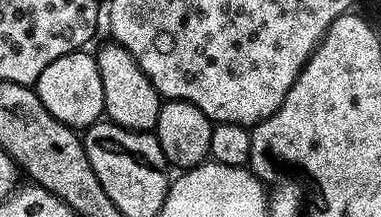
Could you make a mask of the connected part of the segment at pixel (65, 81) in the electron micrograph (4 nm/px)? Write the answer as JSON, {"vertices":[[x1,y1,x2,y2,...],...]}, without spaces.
{"vertices":[[77,51,54,59,54,63,38,75,34,88,46,111,71,129,83,131,104,117,102,77,98,75,98,63,91,52]]}

